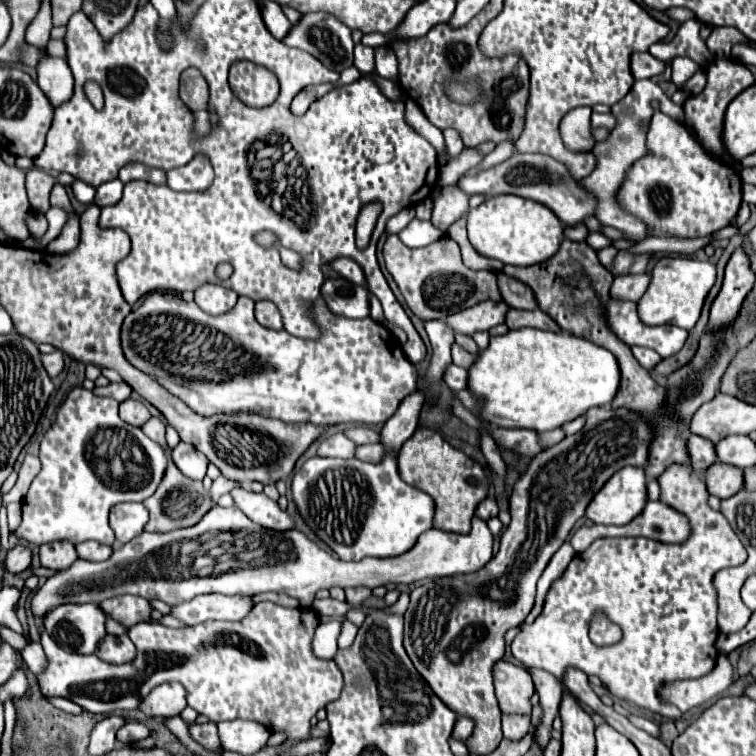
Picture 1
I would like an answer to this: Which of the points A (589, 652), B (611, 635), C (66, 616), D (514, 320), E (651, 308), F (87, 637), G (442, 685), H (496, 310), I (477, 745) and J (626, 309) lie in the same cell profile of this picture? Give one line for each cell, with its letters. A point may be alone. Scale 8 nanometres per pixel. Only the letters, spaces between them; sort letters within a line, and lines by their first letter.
A
B
C F
D
E
G I
H
J

